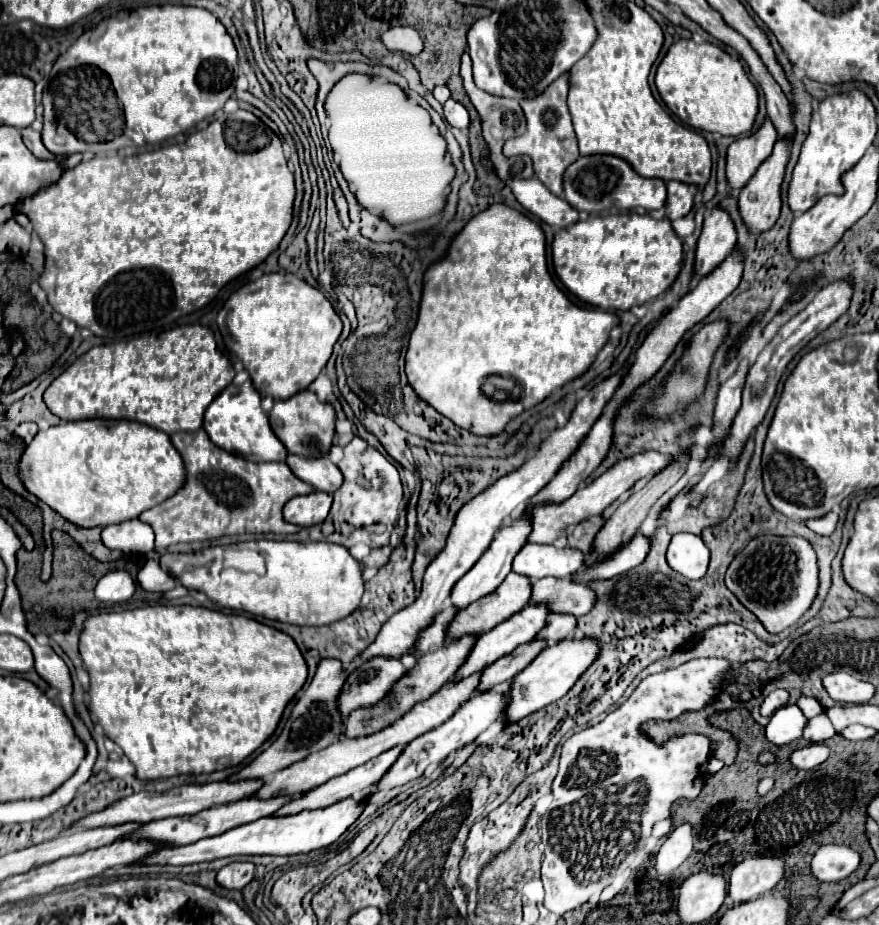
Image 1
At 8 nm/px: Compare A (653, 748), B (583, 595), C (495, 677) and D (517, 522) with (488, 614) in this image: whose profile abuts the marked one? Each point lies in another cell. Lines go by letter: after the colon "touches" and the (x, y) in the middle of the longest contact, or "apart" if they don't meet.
A: apart
B: touches (530, 592)
C: apart
D: touches (488, 594)

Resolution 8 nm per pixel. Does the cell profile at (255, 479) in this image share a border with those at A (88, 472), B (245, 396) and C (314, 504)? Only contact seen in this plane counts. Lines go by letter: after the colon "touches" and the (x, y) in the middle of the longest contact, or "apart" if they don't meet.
A: touches (179, 487)
B: touches (236, 453)
C: touches (286, 504)

